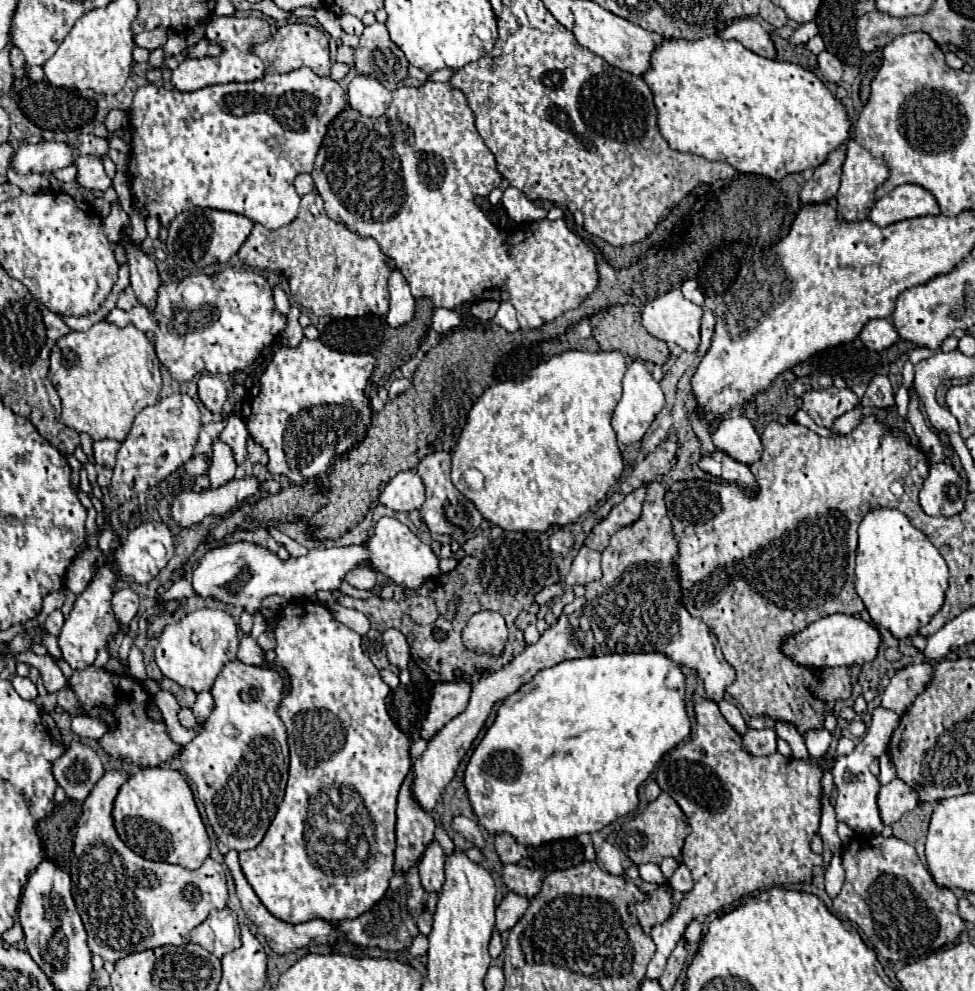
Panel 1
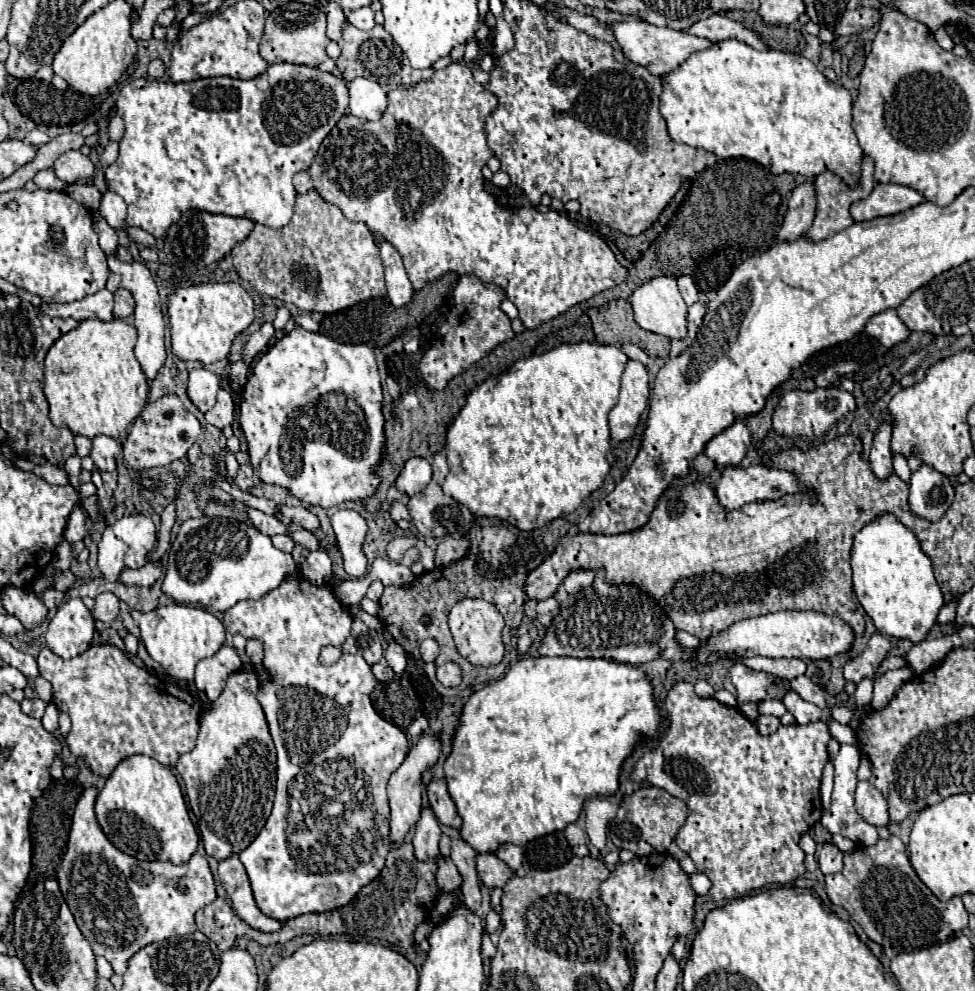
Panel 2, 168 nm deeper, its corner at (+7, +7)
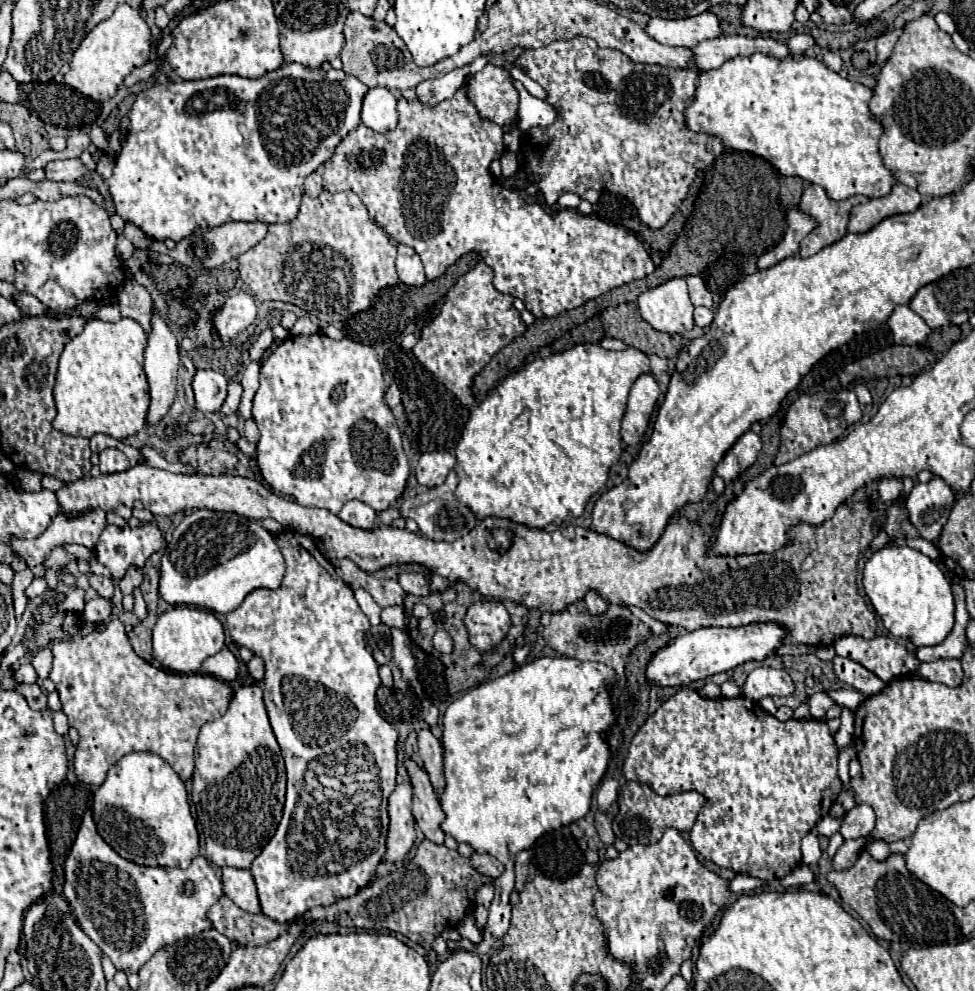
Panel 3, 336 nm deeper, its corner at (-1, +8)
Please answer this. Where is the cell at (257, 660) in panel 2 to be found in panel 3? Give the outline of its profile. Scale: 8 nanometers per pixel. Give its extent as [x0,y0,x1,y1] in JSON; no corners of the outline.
[248,656,264,682]

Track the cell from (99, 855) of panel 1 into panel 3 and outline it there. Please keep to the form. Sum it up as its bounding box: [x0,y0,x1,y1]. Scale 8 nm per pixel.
[64,810,224,974]

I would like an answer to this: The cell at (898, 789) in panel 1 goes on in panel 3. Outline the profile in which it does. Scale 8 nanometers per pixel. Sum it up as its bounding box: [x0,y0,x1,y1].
[842,804,876,840]

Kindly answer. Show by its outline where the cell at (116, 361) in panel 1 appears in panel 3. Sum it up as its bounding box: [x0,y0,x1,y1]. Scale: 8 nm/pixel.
[52,318,150,440]

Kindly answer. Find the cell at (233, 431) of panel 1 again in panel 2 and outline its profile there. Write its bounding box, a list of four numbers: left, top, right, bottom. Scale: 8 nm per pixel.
[204,389,236,429]

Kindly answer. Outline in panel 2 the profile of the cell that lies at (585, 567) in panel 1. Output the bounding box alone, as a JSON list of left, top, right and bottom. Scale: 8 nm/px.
[564,571,594,595]

